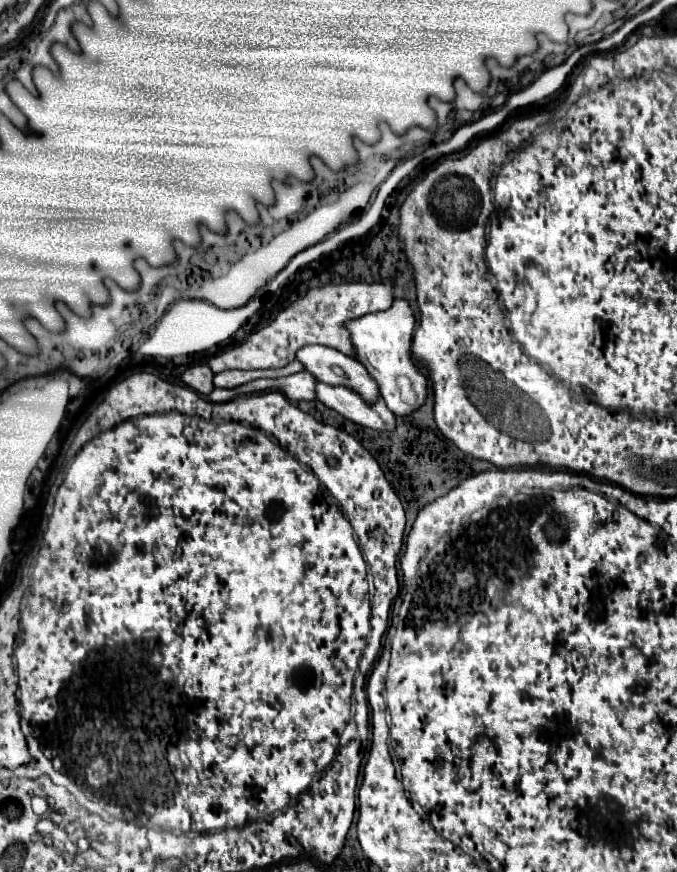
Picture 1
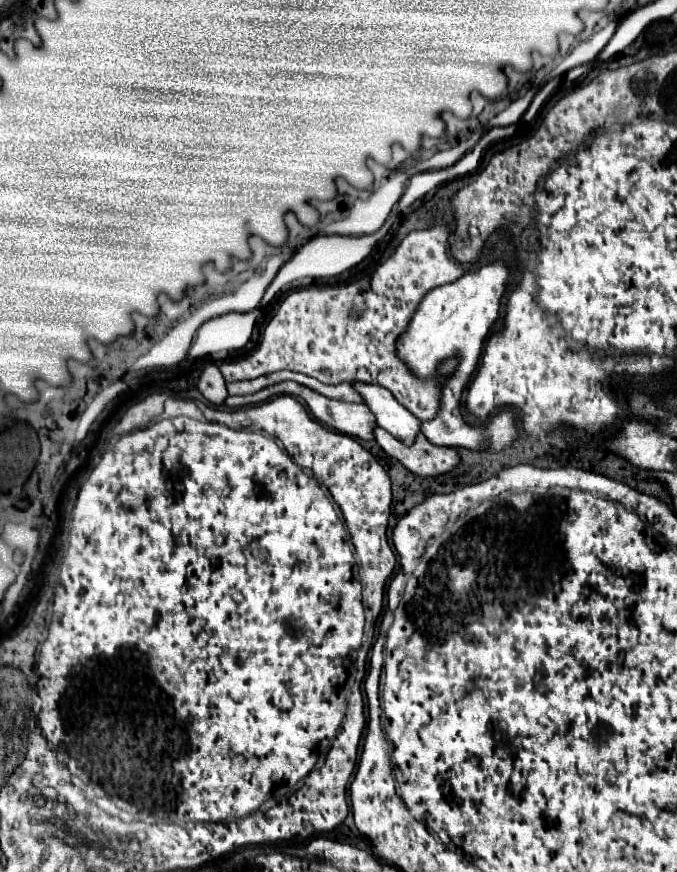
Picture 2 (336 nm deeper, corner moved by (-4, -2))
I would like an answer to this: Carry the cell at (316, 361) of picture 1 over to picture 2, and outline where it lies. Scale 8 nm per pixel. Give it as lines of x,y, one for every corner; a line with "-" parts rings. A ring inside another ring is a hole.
360,382
354,384
354,388
362,394
364,402
374,412
378,426
388,430
406,446
416,440
416,434
420,432
420,420
412,412
408,412
400,402
396,402
396,398
392,398
388,390
384,390
382,386
368,386

